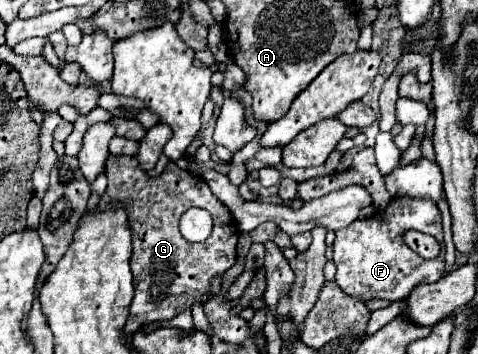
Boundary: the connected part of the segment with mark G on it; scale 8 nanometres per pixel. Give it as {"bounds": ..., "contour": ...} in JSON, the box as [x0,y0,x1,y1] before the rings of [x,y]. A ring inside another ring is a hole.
{"bounds":[98,156,238,336],"contour":[[[108,156],[106,178],[108,188],[100,198],[98,210],[106,210],[112,204],[124,206],[132,230],[132,274],[136,296],[124,326],[124,334],[130,336],[150,322],[172,320],[184,308],[192,306],[194,300],[202,300],[204,294],[210,296],[210,278],[226,272],[236,262],[238,228],[234,228],[228,208],[214,198],[208,184],[200,176],[180,170],[174,162],[168,162],[160,176],[148,176],[140,170],[134,156]],[[192,206],[208,210],[214,218],[214,230],[202,244],[184,240],[178,230],[180,216]]]}

